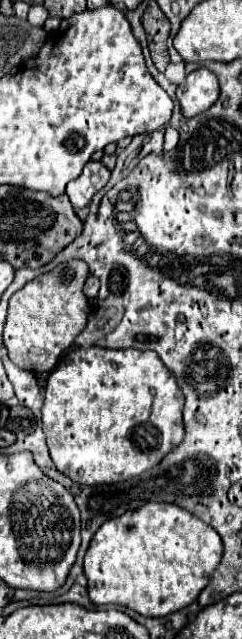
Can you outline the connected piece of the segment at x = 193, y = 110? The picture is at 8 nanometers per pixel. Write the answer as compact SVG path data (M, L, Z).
M197 69L177 87L181 115L191 119L207 111L219 97L219 81L209 69Z

